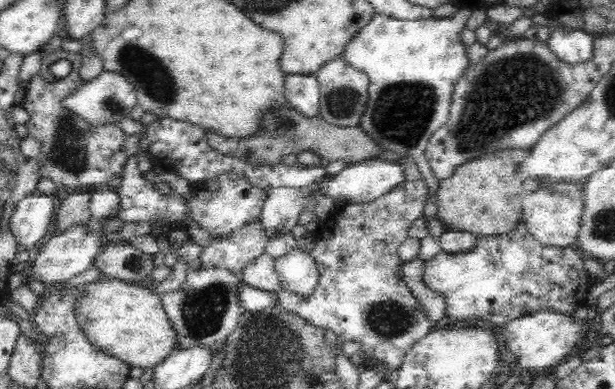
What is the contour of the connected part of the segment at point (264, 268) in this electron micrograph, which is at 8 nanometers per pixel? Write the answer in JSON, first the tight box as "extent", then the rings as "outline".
{"extent":[242,254,282,293],"outline":[[[261,254],[245,265],[242,270],[242,280],[247,285],[263,290],[267,293],[282,289],[274,267],[274,259],[268,254]]]}

